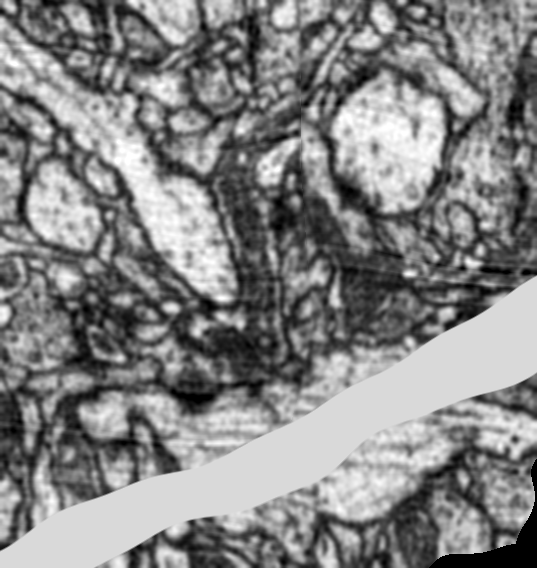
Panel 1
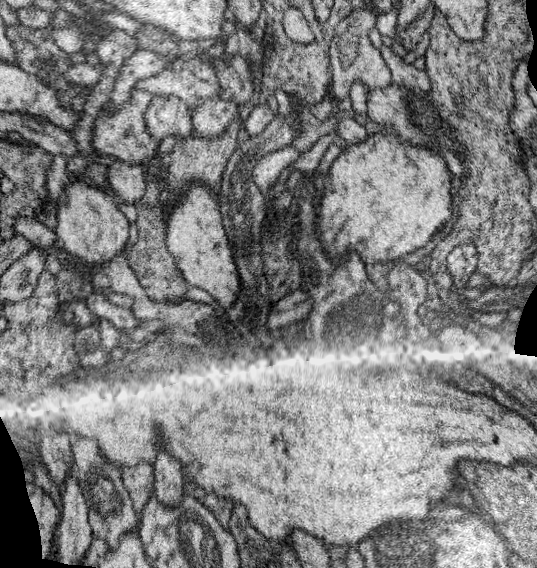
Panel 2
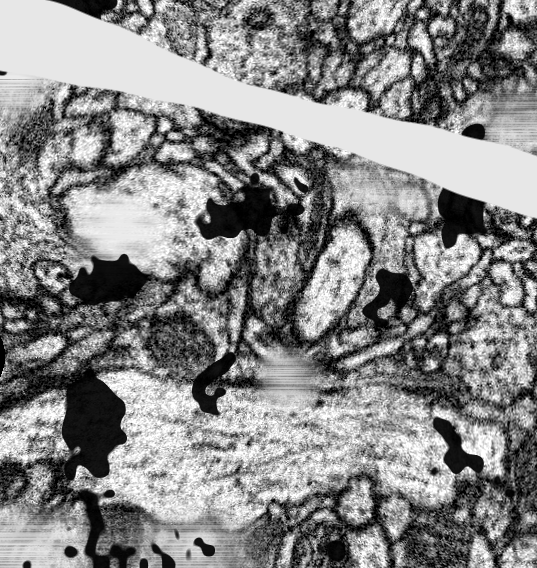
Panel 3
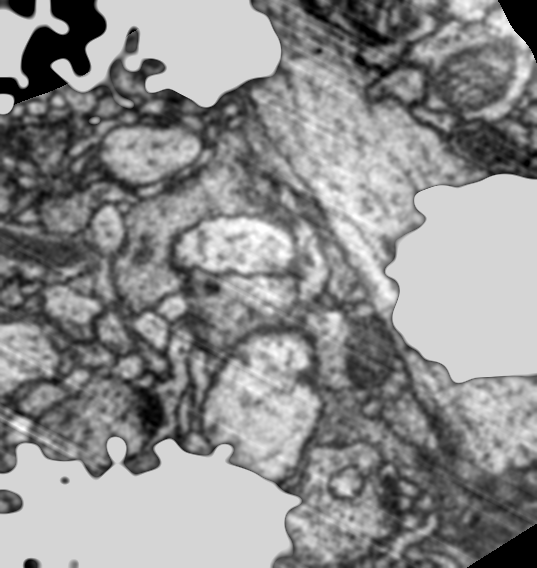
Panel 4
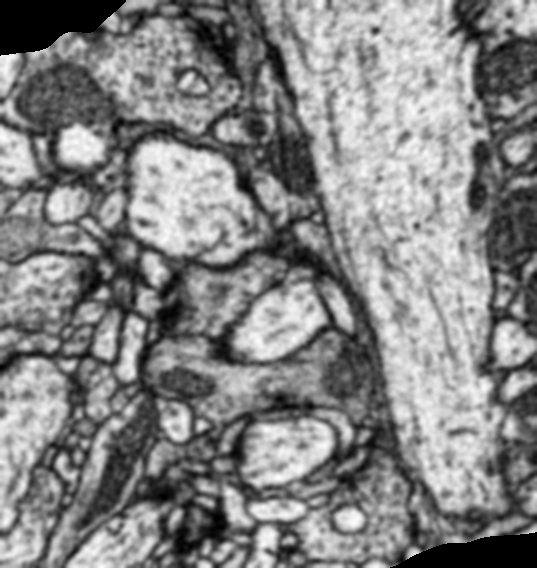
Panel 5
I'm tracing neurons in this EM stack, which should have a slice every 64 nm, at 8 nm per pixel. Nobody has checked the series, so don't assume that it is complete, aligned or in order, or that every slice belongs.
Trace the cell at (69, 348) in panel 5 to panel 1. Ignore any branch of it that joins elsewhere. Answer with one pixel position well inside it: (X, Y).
(211, 80)

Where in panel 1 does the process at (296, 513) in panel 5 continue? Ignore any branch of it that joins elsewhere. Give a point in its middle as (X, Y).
(8, 276)

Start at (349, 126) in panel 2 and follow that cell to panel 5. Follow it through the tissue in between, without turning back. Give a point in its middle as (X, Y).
(112, 210)

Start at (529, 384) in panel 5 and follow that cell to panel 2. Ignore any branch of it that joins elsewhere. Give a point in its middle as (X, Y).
(140, 480)

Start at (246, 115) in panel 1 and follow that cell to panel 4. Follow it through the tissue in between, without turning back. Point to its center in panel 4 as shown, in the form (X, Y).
(129, 367)

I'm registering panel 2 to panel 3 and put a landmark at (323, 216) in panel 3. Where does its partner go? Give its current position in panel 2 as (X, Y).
(231, 204)

